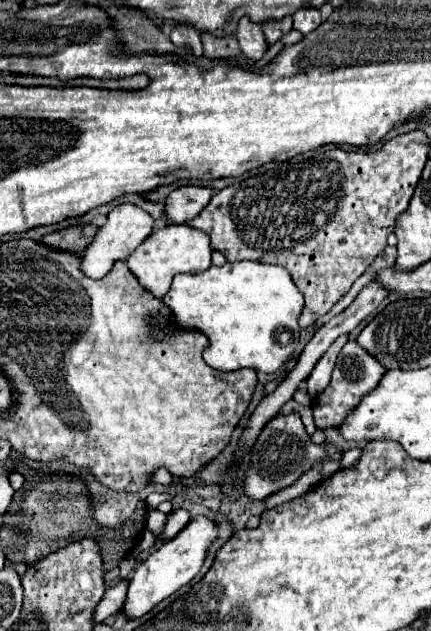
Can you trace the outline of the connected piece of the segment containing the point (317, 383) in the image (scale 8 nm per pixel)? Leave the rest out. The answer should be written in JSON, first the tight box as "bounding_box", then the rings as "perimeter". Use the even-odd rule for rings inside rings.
{"bounding_box":[306,335,348,397],"perimeter":[[[342,335],[340,339],[336,339],[336,341],[330,345],[330,349],[328,349],[328,351],[320,357],[320,361],[316,363],[314,371],[312,371],[310,377],[306,379],[306,383],[308,383],[308,395],[310,395],[310,397],[320,395],[320,393],[328,387],[328,383],[330,383],[330,373],[332,373],[332,369],[334,369],[334,361],[336,361],[340,349],[346,345],[346,341],[348,341],[348,337],[344,337],[344,335]]]}

